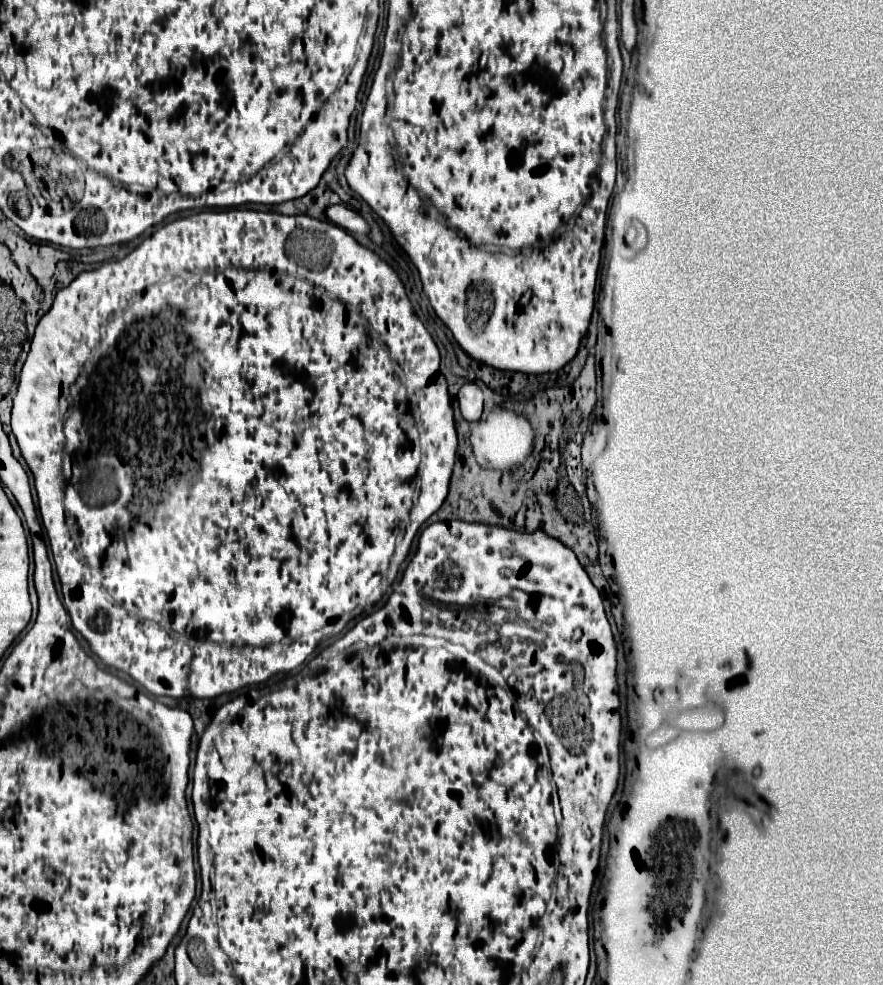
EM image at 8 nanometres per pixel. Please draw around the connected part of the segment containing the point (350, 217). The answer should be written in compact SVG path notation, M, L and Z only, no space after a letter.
M343 203L329 205L325 209L325 217L327 217L327 221L331 221L331 223L335 223L335 225L351 231L351 233L367 233L365 219L357 211L353 211L351 207L347 207Z

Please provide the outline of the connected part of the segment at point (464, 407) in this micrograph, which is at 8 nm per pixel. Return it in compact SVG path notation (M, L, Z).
M465 383L457 393L457 401L459 401L459 409L465 421L477 421L481 417L483 393L475 385Z

